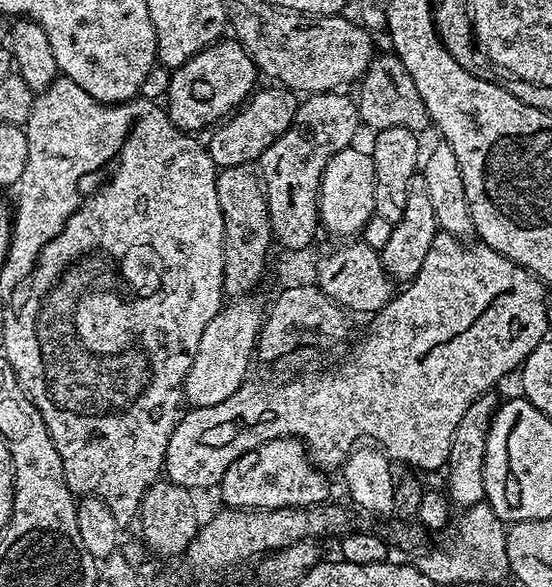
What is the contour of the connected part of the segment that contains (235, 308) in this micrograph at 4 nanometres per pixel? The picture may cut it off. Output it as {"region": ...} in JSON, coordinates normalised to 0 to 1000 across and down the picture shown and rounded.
{"region":[[[469,503],[431,504],[408,516],[388,542],[366,562],[366,576],[359,581],[359,603],[351,603],[351,617],[333,646],[333,681],[348,695],[395,692],[395,685],[409,685],[417,671],[424,671],[451,646],[449,625],[460,615],[464,583],[471,576],[471,562],[478,555],[480,520],[471,520]]]}

